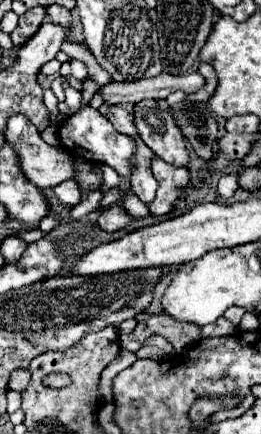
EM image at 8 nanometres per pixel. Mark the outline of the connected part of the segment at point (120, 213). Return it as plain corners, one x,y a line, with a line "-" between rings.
112,205
108,209
104,209
98,217
98,225
102,227
102,231
106,233
114,233
120,229
126,229
132,223
132,215
126,213
126,209
122,205

